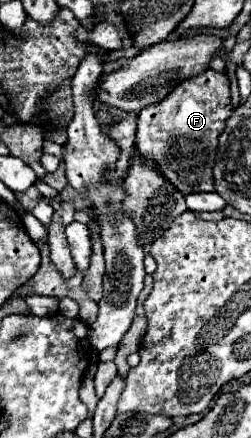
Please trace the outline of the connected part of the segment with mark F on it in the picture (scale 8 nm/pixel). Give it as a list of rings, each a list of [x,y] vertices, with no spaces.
[[[207,69],[205,73],[183,81],[169,93],[169,97],[157,105],[141,109],[137,117],[137,151],[145,157],[153,157],[159,169],[181,189],[181,193],[213,191],[213,157],[217,151],[217,137],[231,115],[229,79],[225,73]]]

